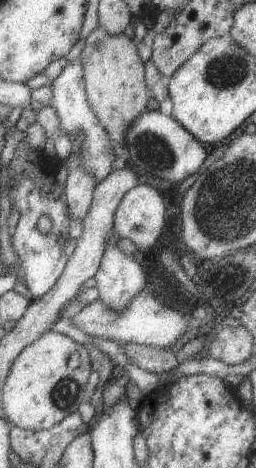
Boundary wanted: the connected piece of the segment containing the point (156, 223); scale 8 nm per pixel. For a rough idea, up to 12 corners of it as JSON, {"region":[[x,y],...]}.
{"region":[[146,184],[128,189],[112,229],[141,251],[169,227],[161,193]]}

